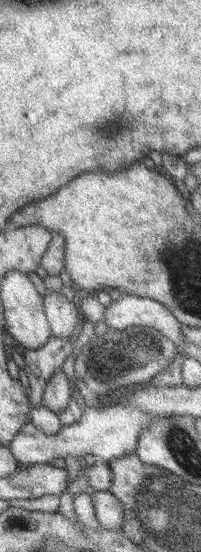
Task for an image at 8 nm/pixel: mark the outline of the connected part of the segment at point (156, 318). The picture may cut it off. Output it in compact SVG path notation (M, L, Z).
M122 294L117 300L106 305L102 322L113 330L125 330L134 326L157 330L162 336L170 339L177 354L184 357L180 324L160 302Z

